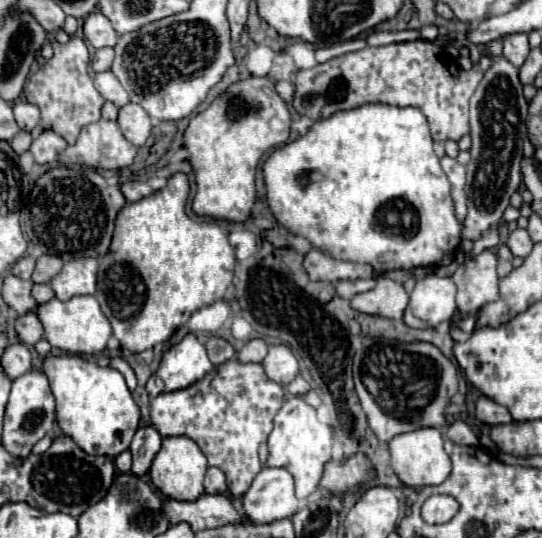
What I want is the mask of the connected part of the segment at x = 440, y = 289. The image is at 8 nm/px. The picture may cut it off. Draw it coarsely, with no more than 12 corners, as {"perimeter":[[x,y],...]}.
{"perimeter":[[450,277],[416,281],[404,323],[414,329],[450,321],[456,285]]}

